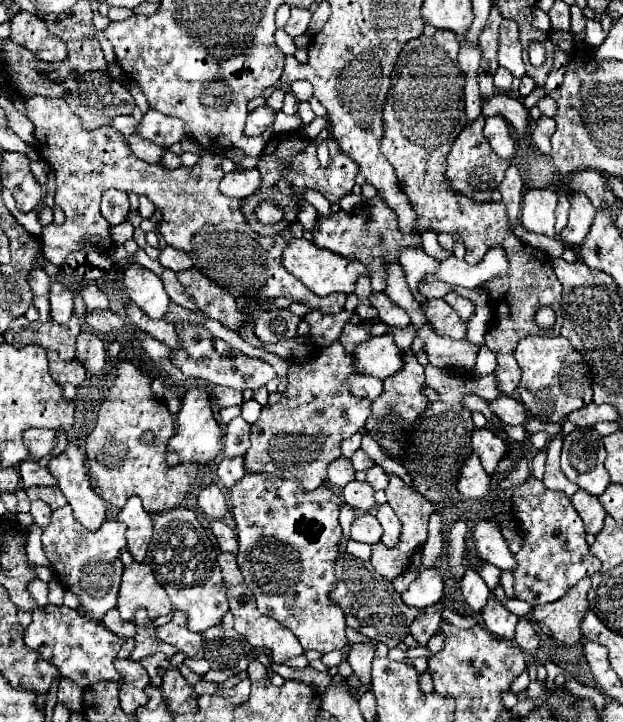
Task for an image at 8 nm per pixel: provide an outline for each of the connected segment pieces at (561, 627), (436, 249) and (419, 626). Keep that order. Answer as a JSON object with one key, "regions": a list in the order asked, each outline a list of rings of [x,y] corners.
{"regions":[[[[583,577],[577,585],[573,585],[561,599],[535,607],[533,615],[529,619],[539,627],[547,625],[553,631],[553,639],[559,643],[577,643],[581,633],[581,621],[585,613],[589,611],[587,591],[591,587],[591,577]]],[[[425,231],[421,237],[423,237],[423,249],[425,249],[427,255],[431,255],[431,257],[435,257],[435,259],[447,259],[447,257],[451,255],[449,251],[445,251],[445,249],[439,245],[435,233]]],[[[445,597],[439,599],[435,605],[423,607],[423,611],[411,623],[411,627],[409,627],[411,635],[417,639],[419,645],[427,645],[427,641],[437,633],[443,609],[445,609]]]]}

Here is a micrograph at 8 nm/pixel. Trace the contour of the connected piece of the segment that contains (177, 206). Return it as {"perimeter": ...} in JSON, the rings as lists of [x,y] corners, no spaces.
{"perimeter":[[[21,97],[19,101],[23,103],[29,121],[35,125],[35,149],[45,161],[49,161],[53,173],[55,173],[55,207],[59,207],[65,213],[65,223],[49,223],[43,227],[40,235],[42,253],[45,258],[56,266],[62,266],[71,251],[89,251],[97,243],[101,243],[101,253],[107,253],[107,249],[113,247],[111,243],[111,227],[109,221],[101,215],[99,211],[99,201],[105,189],[115,188],[125,193],[137,193],[153,199],[153,205],[163,213],[161,221],[161,237],[165,239],[167,245],[183,249],[191,255],[193,265],[207,275],[213,283],[229,291],[233,297],[245,297],[245,295],[261,295],[261,299],[275,299],[275,297],[287,297],[291,301],[301,301],[309,303],[313,309],[321,313],[339,313],[345,307],[347,295],[329,295],[329,297],[317,297],[307,291],[307,287],[295,279],[283,265],[281,265],[281,251],[285,245],[293,239],[291,229],[281,231],[279,235],[273,237],[261,237],[253,231],[249,231],[249,225],[245,223],[241,215],[241,201],[239,199],[229,199],[219,191],[219,181],[223,179],[223,169],[221,168],[222,156],[214,151],[206,151],[203,159],[193,165],[193,167],[179,167],[179,169],[165,169],[165,167],[153,167],[149,163],[140,160],[133,155],[129,141],[115,131],[109,125],[103,125],[99,129],[87,131],[81,127],[81,119],[69,109],[65,99],[51,99],[51,97]]]}

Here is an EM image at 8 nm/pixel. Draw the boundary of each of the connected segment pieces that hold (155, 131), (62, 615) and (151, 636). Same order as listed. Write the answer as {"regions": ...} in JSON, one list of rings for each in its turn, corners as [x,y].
{"regions":[[[[149,109],[141,123],[139,123],[139,131],[137,131],[143,139],[149,139],[153,143],[181,143],[183,139],[183,123],[181,119],[175,117],[167,117],[155,109]]],[[[65,605],[37,607],[33,611],[31,625],[25,629],[23,641],[29,649],[37,651],[45,661],[53,663],[63,677],[73,679],[79,687],[87,687],[99,681],[123,681],[113,665],[113,659],[117,657],[123,639],[111,633],[103,623],[85,617],[75,609],[69,609]]],[[[143,619],[137,621],[137,637],[135,637],[137,645],[135,651],[131,653],[133,661],[139,661],[147,655],[155,655],[157,651],[165,653],[167,657],[173,657],[177,653],[177,649],[173,645],[165,645],[163,641],[159,641],[159,637],[155,635],[155,625],[151,619]]]]}

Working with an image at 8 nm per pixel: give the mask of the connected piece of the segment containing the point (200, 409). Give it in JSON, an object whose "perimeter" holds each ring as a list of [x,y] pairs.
{"perimeter":[[[193,387],[185,393],[183,407],[177,415],[177,433],[169,441],[169,447],[167,447],[167,463],[169,465],[177,465],[183,461],[207,463],[207,461],[215,459],[219,455],[219,451],[223,449],[223,431],[213,415],[209,397],[211,395],[205,387]]]}

